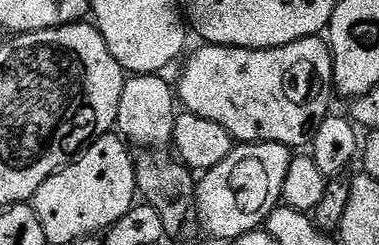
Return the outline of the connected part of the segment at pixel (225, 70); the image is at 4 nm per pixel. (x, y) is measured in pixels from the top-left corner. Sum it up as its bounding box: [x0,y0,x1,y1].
[178,35,334,149]

